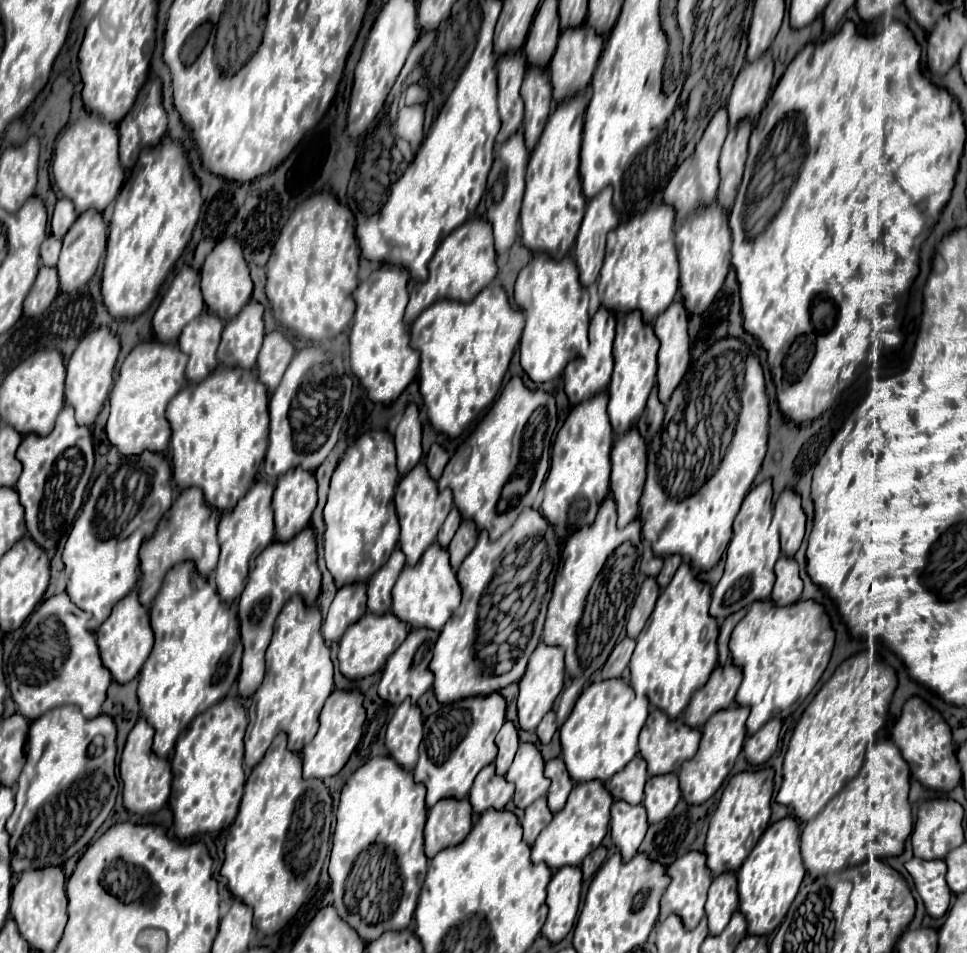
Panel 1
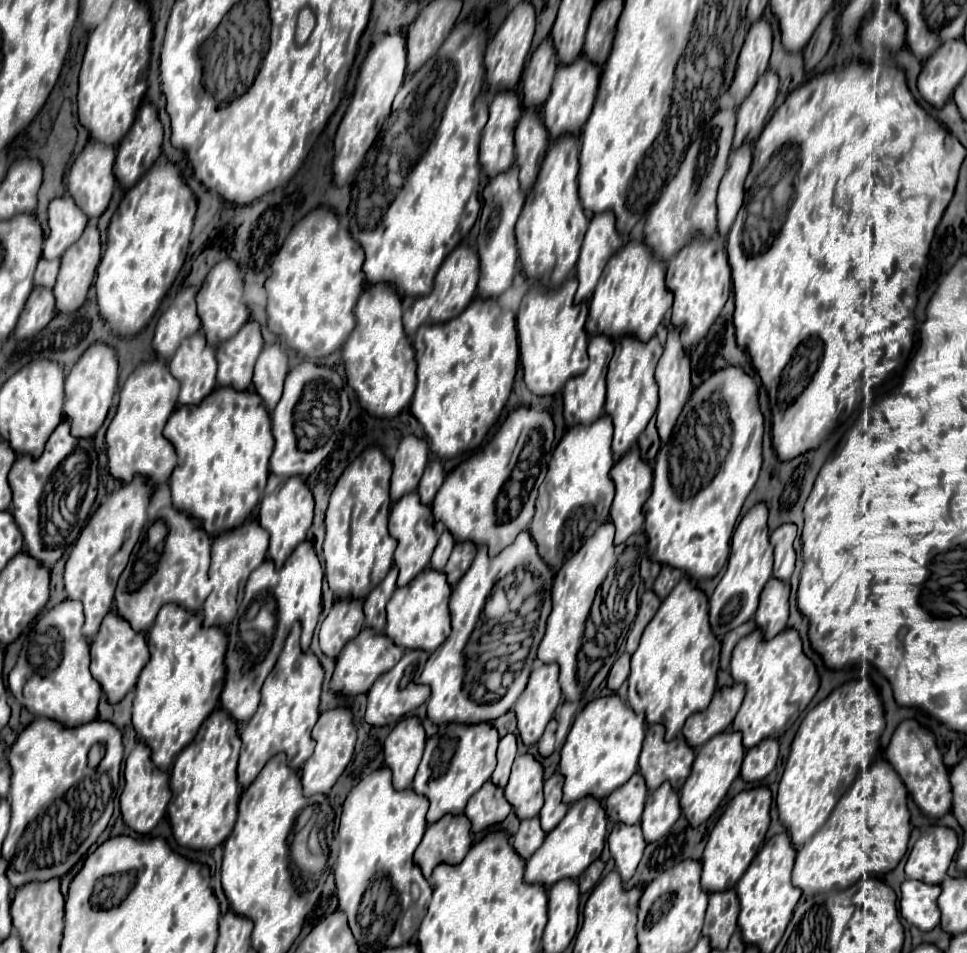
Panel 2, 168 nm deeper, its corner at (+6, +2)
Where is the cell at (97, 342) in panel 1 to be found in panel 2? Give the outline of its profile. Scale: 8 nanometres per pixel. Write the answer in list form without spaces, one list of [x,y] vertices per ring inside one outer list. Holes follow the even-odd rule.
[[[104,343],[90,345],[74,363],[72,371],[66,375],[66,381],[64,381],[64,391],[66,391],[64,415],[72,423],[74,437],[92,437],[98,431],[98,427],[106,419],[112,397],[116,393],[116,383],[118,383],[116,351]]]

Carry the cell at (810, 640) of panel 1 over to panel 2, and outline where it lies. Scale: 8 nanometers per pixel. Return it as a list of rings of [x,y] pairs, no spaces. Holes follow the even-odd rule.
[[[786,627],[772,639],[766,639],[762,629],[754,629],[742,637],[732,651],[730,673],[734,681],[746,685],[744,701],[732,721],[732,729],[742,733],[746,749],[766,737],[780,737],[792,713],[798,709],[804,711],[818,691],[816,667],[804,653],[800,633],[794,627]]]

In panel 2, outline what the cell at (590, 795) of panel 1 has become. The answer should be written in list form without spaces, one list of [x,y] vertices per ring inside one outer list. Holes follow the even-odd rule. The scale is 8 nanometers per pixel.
[[[586,795],[586,799],[578,799],[572,803],[564,815],[564,819],[546,835],[540,849],[526,861],[524,881],[526,883],[540,883],[540,885],[554,885],[560,879],[578,879],[582,871],[600,857],[602,847],[606,841],[606,811],[600,799]]]

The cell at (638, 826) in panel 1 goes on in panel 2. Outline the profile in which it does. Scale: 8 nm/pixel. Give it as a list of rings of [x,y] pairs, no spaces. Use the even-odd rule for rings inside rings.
[[[614,823],[608,835],[608,849],[616,861],[616,871],[624,881],[628,881],[634,875],[644,847],[646,847],[646,841],[642,837],[640,823],[636,825]]]

